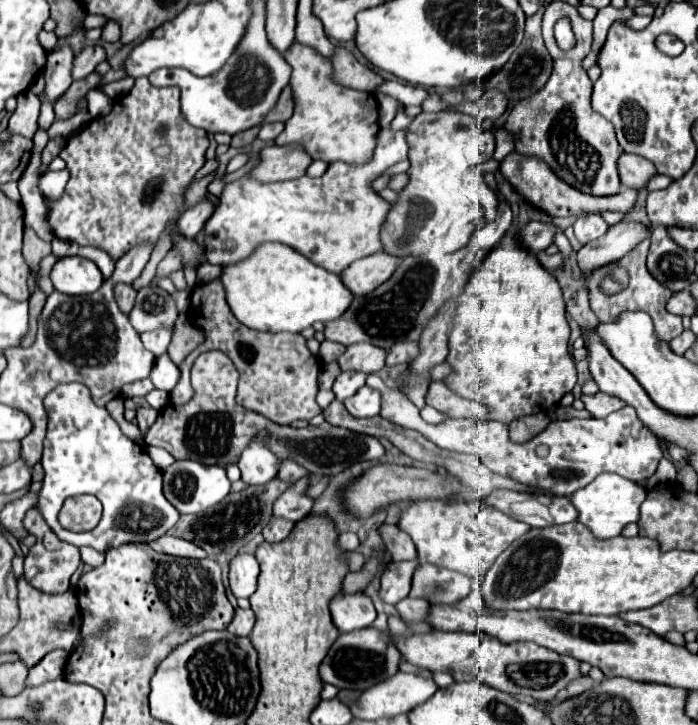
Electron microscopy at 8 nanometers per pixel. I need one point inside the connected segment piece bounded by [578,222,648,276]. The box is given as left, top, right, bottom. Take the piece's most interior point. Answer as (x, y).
(622, 237)

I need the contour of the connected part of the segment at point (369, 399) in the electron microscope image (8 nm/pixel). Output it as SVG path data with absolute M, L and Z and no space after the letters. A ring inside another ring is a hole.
M362 386L352 398L348 398L348 402L344 402L344 406L356 418L378 416L380 408L382 408L382 392L368 388L368 386Z

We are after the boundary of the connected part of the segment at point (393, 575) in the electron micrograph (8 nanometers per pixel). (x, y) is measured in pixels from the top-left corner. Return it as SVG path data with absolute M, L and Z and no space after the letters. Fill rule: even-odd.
M390 562L380 578L380 590L378 596L386 604L396 604L402 598L408 596L410 590L410 578L412 570L416 570L418 562Z

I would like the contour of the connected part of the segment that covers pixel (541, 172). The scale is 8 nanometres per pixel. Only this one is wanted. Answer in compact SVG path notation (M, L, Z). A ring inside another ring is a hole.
M510 152L502 162L500 170L504 178L534 206L546 210L552 216L578 216L578 214L588 214L588 212L600 212L600 210L616 210L616 212L628 212L634 202L636 202L636 192L632 188L622 188L618 194L612 196L592 196L584 194L572 186L568 186L564 180L560 180L546 162L542 162L536 156L526 156L520 152Z

